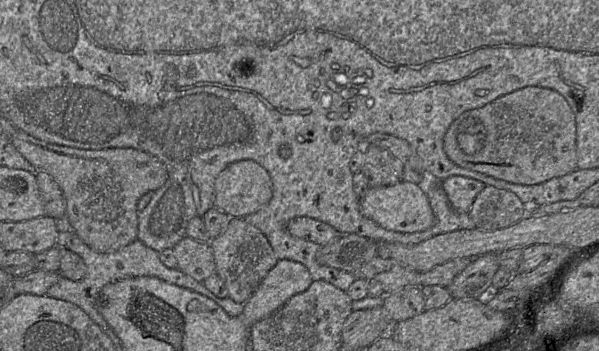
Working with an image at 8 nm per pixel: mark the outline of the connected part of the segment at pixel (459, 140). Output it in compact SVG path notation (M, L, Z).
M537 86L524 87L461 114L445 134L444 151L453 163L464 169L513 184L541 184L577 170L575 115L558 92Z

